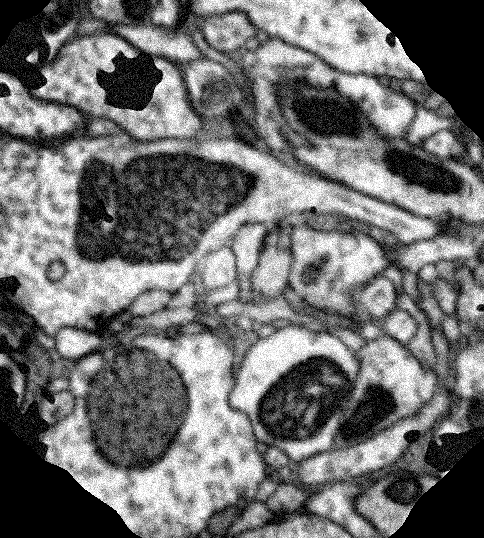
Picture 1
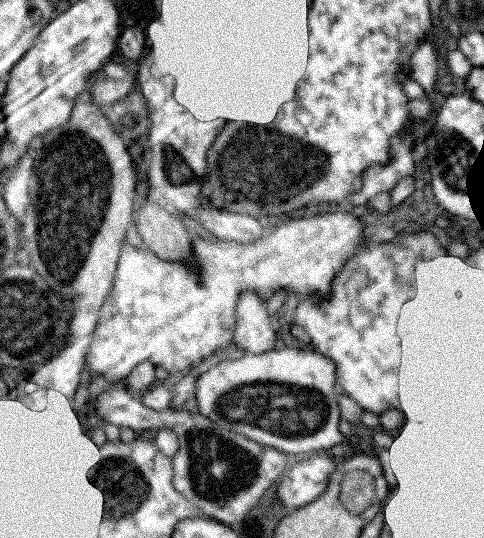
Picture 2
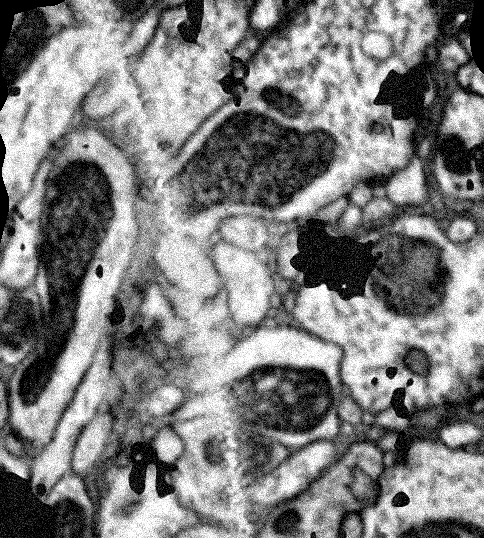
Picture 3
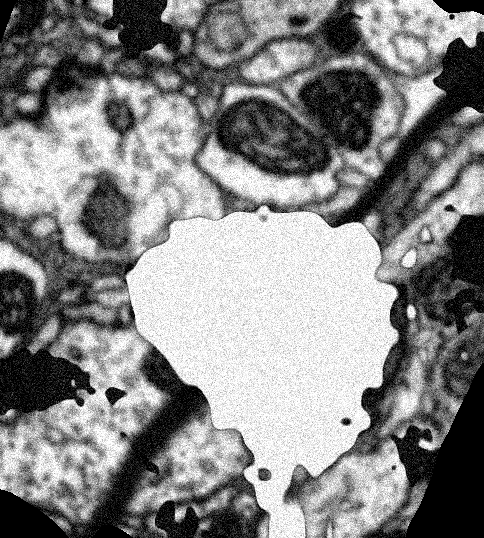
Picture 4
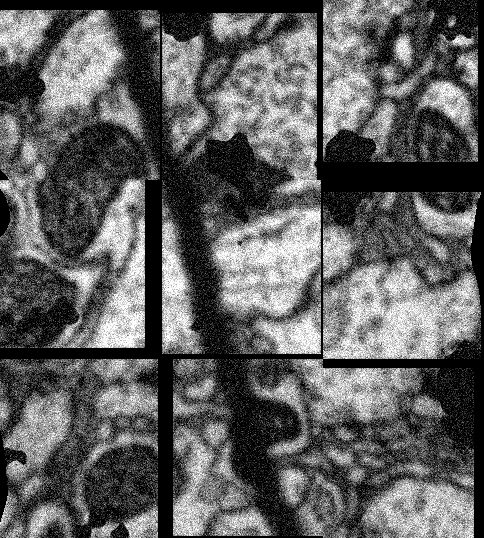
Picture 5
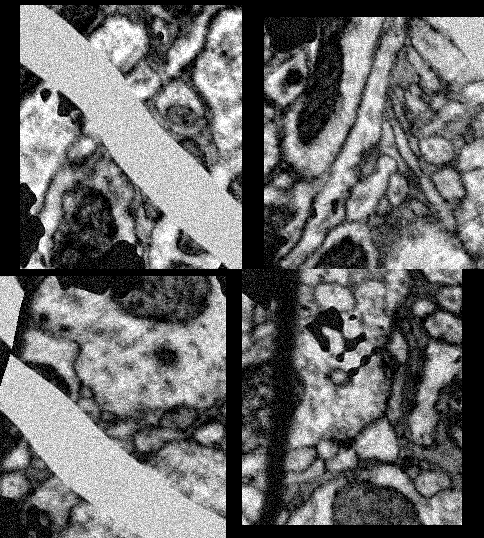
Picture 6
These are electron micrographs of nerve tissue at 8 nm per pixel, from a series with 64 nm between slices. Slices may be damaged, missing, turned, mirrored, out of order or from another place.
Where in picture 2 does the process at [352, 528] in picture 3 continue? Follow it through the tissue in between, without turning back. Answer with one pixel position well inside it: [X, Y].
[371, 533]

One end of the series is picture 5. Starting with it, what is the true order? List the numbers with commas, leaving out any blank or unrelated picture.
5, 2, 4, 3, 6, 1

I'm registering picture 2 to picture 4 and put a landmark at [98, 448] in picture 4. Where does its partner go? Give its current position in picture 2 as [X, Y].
[342, 60]

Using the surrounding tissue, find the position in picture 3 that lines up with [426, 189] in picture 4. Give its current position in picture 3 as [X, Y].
[85, 412]

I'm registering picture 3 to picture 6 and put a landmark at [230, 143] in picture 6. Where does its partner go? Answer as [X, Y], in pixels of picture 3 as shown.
[168, 139]

